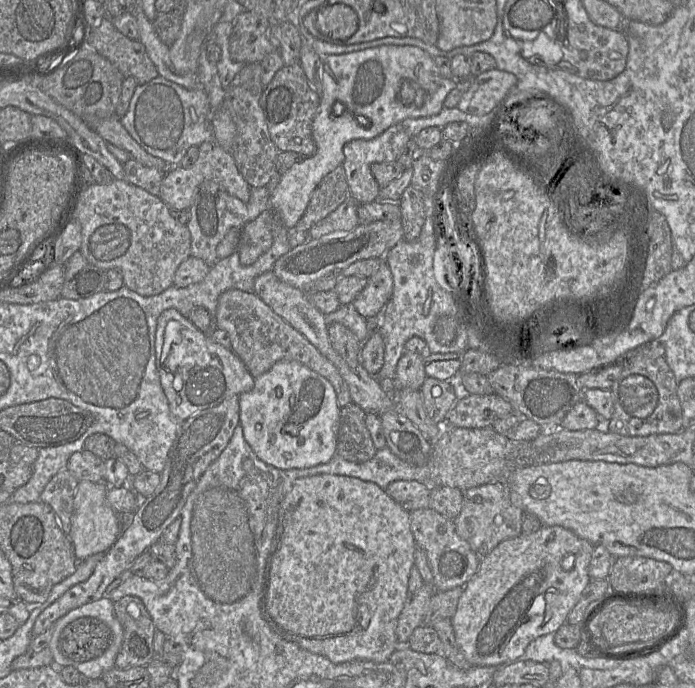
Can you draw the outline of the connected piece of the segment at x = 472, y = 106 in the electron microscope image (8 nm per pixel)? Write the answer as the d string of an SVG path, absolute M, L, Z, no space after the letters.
M497 68L485 71L474 78L457 108L471 115L488 114L503 102L516 83L517 78L510 72Z

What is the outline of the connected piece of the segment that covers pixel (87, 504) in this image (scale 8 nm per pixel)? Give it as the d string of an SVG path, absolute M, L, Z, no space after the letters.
M80 481L77 485L73 502L71 530L68 536L78 561L97 553L106 553L122 533L119 515L106 500L108 488L109 486L104 481Z

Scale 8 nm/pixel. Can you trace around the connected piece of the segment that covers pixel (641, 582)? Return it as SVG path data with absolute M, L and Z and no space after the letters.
M622 556L616 558L607 579L612 592L645 594L664 589L664 582L673 570L665 561L641 556Z

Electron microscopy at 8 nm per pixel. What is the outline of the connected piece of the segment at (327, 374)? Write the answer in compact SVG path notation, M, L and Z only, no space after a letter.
M230 289L218 298L216 327L225 330L231 341L231 350L257 378L280 361L297 361L326 378L333 386L340 408L352 403L347 383L338 369L301 333L277 315L254 292Z

